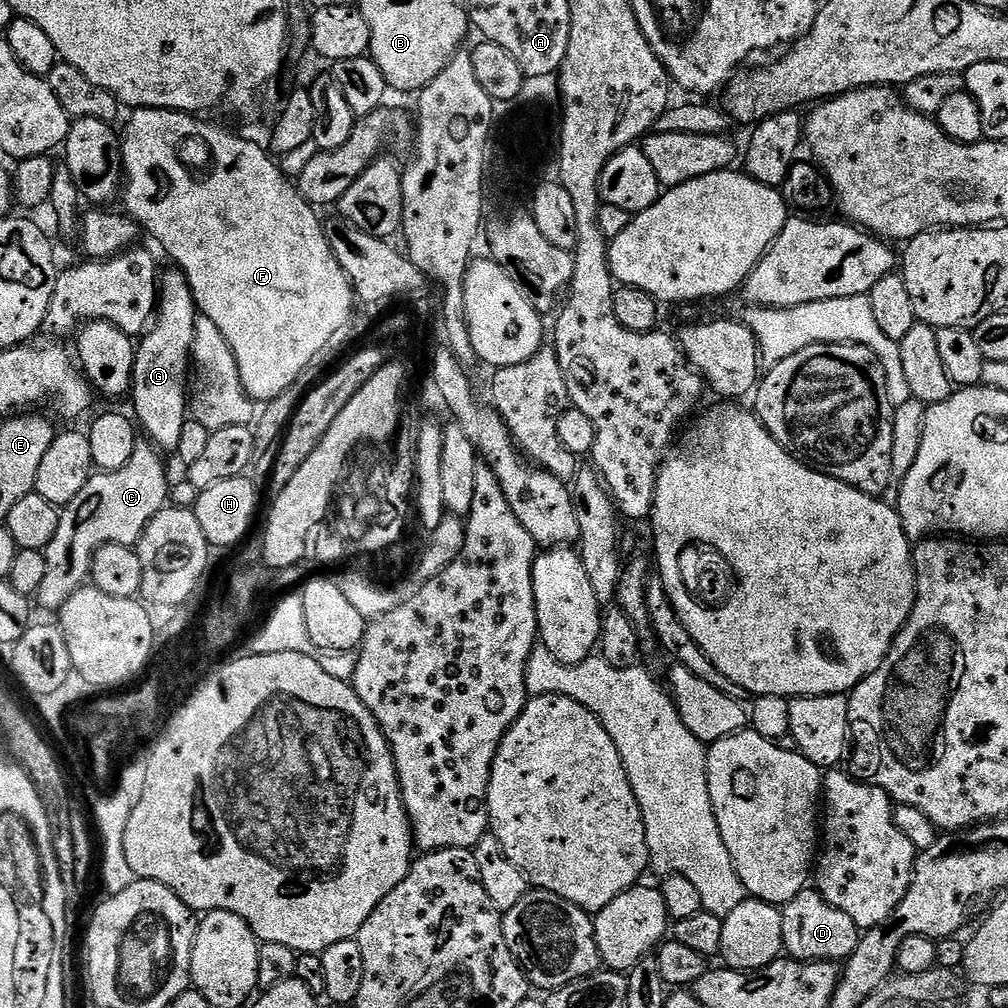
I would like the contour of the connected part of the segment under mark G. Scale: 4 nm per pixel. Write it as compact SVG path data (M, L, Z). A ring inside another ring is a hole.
M175 266L169 267L169 269L169 272L165 271L158 281L158 307L154 313L154 319L138 340L130 401L132 400L133 406L136 407L134 416L143 435L145 432L148 435L145 437L157 448L172 454L175 453L178 438L182 435L182 426L190 418L190 412L188 412L188 368L190 372L194 364L192 347L196 337L198 309L194 302L194 294L190 290L188 280L184 277L183 272Z

